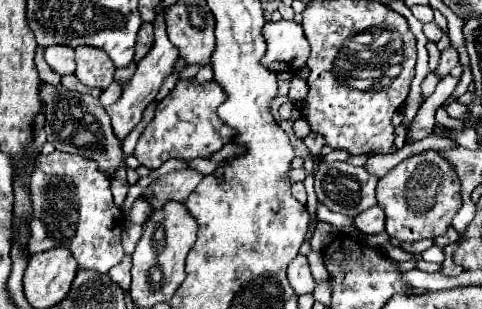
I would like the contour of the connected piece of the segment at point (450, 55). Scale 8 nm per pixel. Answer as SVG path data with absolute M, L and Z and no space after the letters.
M448 47L446 51L442 51L442 57L440 57L440 63L438 63L438 69L434 71L438 75L438 79L446 77L450 73L450 69L454 69L458 65L458 53L454 47Z

